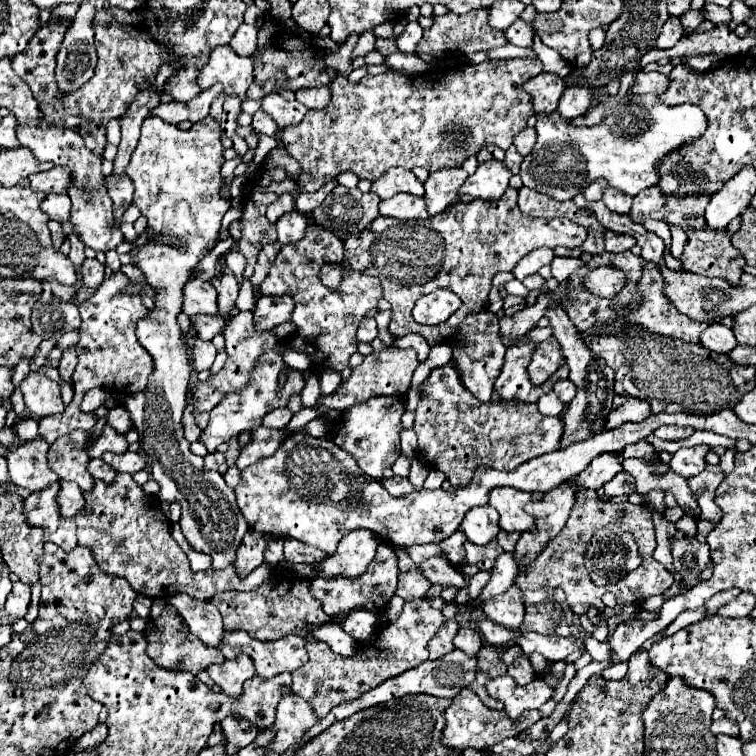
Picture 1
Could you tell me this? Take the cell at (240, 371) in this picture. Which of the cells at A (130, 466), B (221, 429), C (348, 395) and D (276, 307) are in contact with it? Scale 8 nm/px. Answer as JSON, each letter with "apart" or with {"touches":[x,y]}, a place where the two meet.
{"A":"apart","B":{"touches":[239,389]},"C":"apart","D":{"touches":[255,329]}}

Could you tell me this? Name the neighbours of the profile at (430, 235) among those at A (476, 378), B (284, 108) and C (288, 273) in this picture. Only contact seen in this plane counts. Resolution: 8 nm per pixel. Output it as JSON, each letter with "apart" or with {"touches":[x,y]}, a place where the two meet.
{"A":{"touches":[463,320]},"B":"apart","C":{"touches":[370,275]}}

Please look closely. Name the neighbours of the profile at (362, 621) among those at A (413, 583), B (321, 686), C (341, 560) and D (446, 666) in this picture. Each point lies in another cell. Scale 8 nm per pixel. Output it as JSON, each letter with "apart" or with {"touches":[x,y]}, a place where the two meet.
{"A":"apart","B":{"touches":[370,636]},"C":"apart","D":"apart"}

